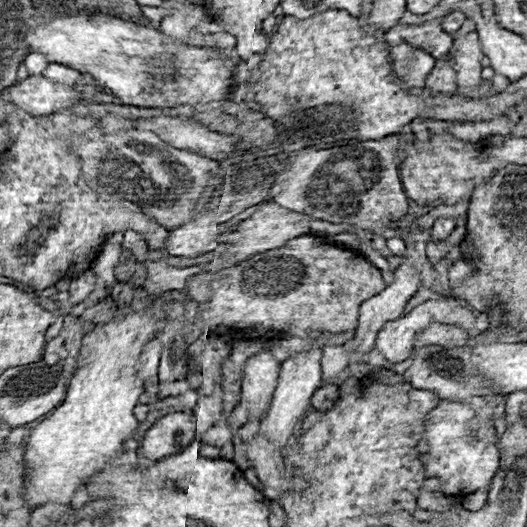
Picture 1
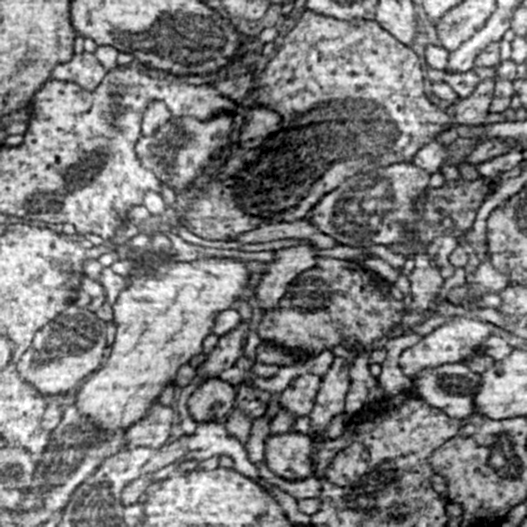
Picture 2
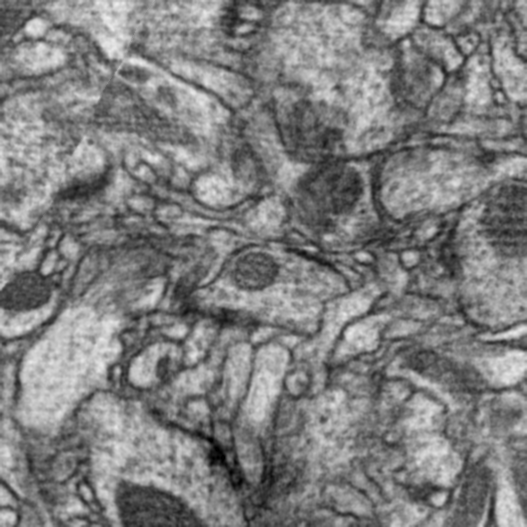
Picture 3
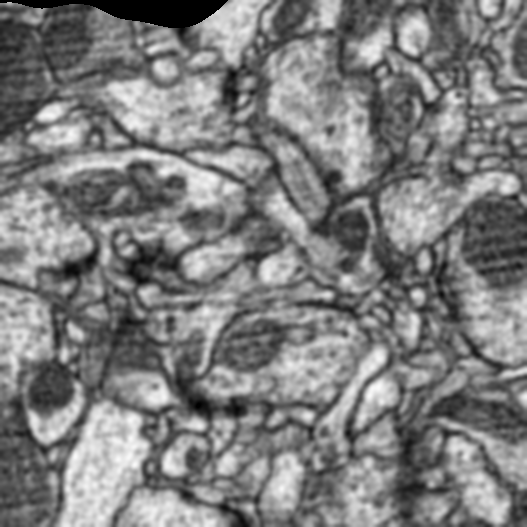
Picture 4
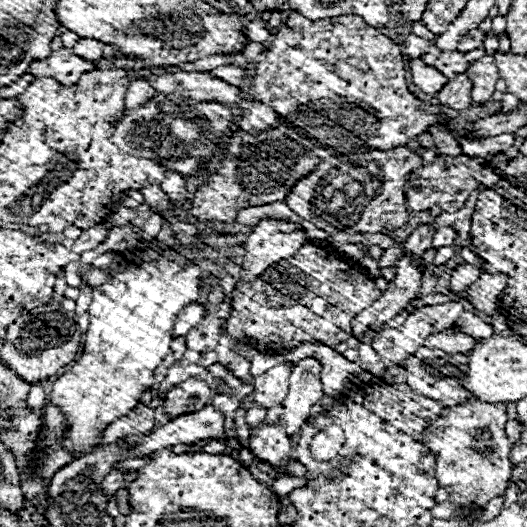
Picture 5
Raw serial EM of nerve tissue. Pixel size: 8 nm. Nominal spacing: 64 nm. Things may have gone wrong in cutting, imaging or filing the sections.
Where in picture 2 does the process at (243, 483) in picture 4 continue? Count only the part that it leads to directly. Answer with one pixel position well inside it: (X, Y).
(299, 399)

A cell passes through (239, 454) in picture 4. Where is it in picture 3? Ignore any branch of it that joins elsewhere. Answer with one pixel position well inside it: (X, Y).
(197, 381)

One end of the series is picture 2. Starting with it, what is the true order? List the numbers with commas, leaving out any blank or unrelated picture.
2, 5, 1, 3, 4

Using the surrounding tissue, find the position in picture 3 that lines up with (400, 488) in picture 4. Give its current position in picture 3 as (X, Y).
(361, 432)

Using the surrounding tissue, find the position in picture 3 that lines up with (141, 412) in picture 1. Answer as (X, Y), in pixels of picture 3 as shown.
(130, 337)

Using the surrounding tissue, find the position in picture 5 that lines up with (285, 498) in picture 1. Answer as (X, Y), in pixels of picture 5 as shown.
(296, 495)

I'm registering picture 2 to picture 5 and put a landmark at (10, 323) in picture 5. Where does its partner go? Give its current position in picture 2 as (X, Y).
(36, 326)

